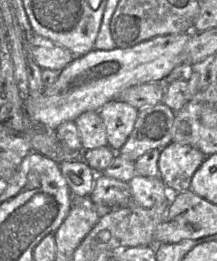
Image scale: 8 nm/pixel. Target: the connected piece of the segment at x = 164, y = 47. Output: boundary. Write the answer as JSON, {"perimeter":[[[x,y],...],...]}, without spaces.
{"perimeter":[[[188,32],[157,36],[130,48],[122,49],[117,47],[110,51],[93,49],[83,56],[75,57],[69,65],[59,72],[56,82],[45,88],[38,98],[32,98],[29,90],[29,96],[26,100],[26,112],[32,120],[56,130],[61,123],[75,121],[84,112],[99,112],[105,104],[118,100],[122,92],[132,86],[145,83],[163,83],[166,85],[166,77],[180,65],[180,54],[183,52],[190,36],[191,34]]]}

